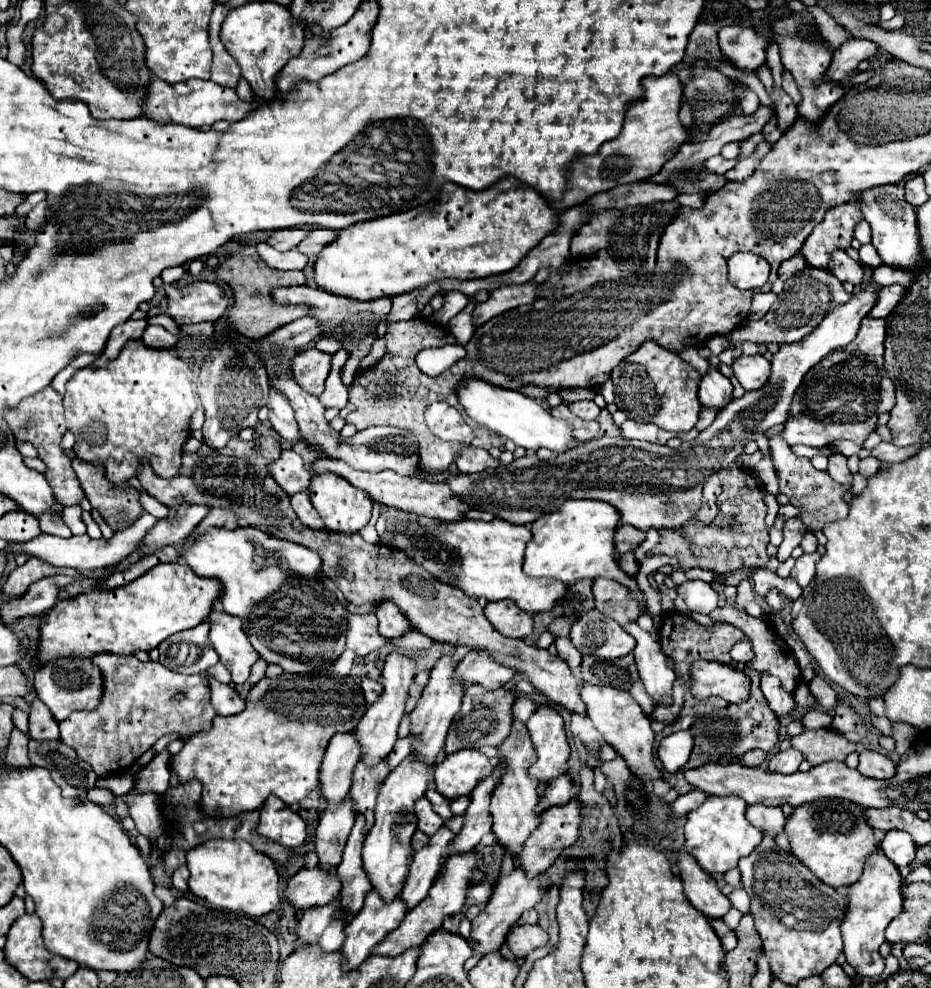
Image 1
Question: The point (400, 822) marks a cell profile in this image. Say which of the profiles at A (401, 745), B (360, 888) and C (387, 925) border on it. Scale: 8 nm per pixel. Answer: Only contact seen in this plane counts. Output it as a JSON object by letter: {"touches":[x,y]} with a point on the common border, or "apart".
{"A":{"touches":[399,763]},"B":{"touches":[362,863]},"C":{"touches":[382,897]}}

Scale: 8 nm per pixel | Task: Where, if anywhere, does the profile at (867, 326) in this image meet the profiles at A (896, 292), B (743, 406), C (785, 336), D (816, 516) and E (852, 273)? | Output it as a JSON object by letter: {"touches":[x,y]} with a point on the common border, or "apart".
{"A":{"touches":[876,318]},"B":{"touches":[816,364]},"C":"apart","D":{"touches":[784,440]},"E":"apart"}

